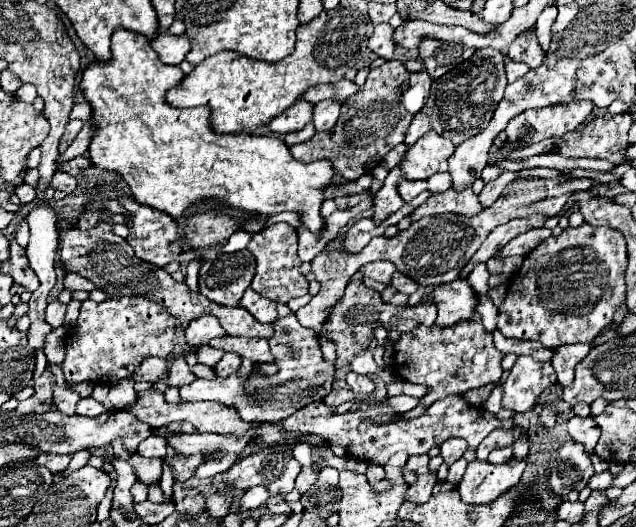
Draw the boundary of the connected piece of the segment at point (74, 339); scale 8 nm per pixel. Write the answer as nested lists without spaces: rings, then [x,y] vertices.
[[[111,298],[105,302],[85,300],[79,320],[65,342],[65,360],[61,364],[65,382],[75,386],[81,382],[113,386],[119,380],[131,378],[137,366],[149,358],[169,358],[177,334],[175,318],[165,312],[163,304],[145,298]]]

